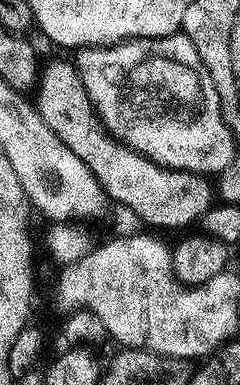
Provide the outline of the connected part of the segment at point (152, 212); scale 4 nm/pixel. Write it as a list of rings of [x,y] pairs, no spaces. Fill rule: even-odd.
[[[49,62],[40,67],[36,79],[35,105],[43,124],[91,168],[95,180],[114,203],[126,206],[137,218],[149,226],[165,230],[168,226],[185,226],[188,222],[200,223],[201,217],[211,205],[211,182],[208,177],[189,174],[185,170],[167,170],[145,158],[138,150],[122,146],[97,117],[93,101],[87,96],[81,73],[76,65],[69,62]]]

